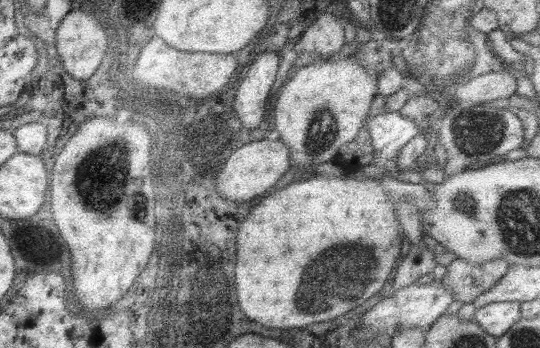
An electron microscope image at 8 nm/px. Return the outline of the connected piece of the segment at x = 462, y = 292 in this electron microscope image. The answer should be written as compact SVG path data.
M455 259L445 267L446 272L438 283L452 292L454 301L462 304L473 303L481 293L486 293L491 287L494 287L494 284L506 273L508 268L509 265L504 259L491 259L480 264L466 263L461 259Z

